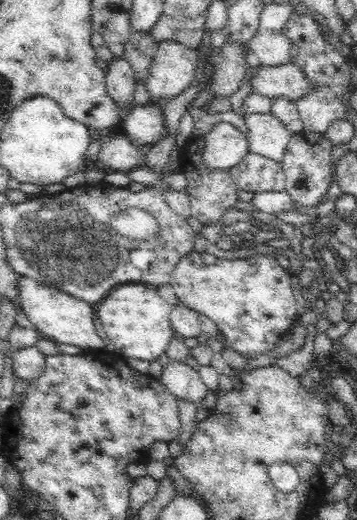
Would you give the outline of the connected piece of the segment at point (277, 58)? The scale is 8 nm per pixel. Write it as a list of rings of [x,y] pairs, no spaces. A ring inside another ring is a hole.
[[[259,28],[258,34],[249,42],[250,48],[256,53],[262,65],[276,66],[289,62],[292,52],[286,37],[279,32],[270,32]]]

